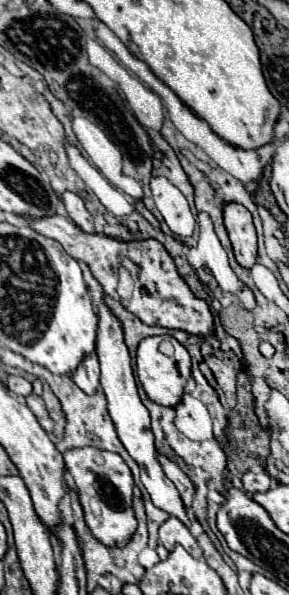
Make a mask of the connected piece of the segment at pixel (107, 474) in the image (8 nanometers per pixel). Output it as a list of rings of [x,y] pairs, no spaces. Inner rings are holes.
[[[81,447],[81,449],[65,451],[63,459],[65,459],[65,467],[73,475],[75,485],[79,489],[79,501],[85,509],[85,521],[89,529],[105,545],[123,547],[131,539],[131,533],[135,533],[137,521],[131,509],[133,477],[121,455],[95,447]]]

